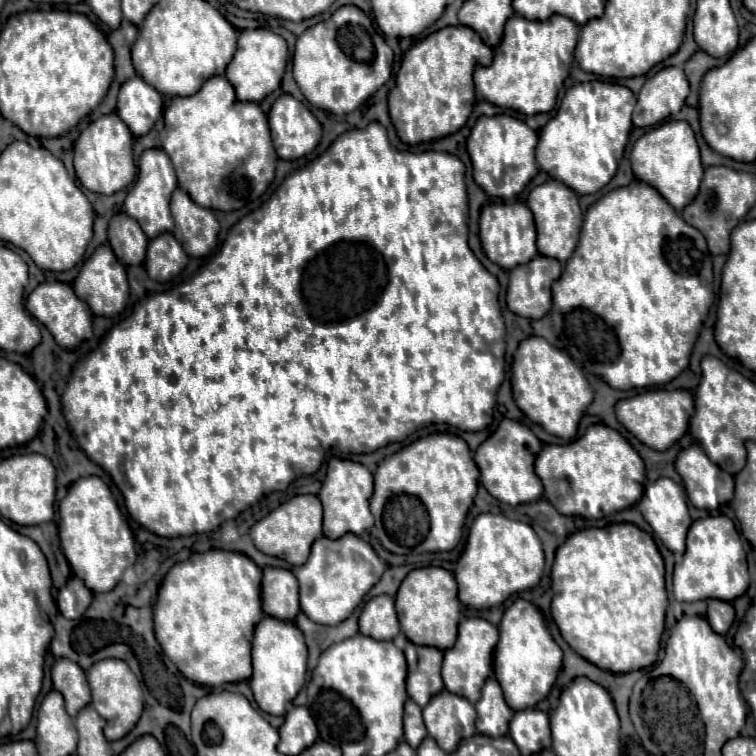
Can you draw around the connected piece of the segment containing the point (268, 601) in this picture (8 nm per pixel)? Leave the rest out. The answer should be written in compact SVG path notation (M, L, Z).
M264 568L262 576L262 610L268 616L294 620L300 612L298 580L286 568Z

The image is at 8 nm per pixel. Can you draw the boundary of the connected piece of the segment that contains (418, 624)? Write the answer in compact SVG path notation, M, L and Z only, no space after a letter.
M424 566L408 572L396 594L396 612L402 632L410 642L434 646L438 650L452 648L460 616L460 600L456 594L454 576L448 570L434 566Z

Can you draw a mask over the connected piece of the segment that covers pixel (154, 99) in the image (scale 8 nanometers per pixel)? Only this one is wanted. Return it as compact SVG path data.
M134 76L120 88L116 112L134 136L144 136L162 114L162 94L140 76Z

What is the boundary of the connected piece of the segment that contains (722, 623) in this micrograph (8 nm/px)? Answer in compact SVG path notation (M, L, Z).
M708 600L708 614L706 618L710 620L710 626L718 634L726 634L734 622L734 608L730 602L724 600Z

